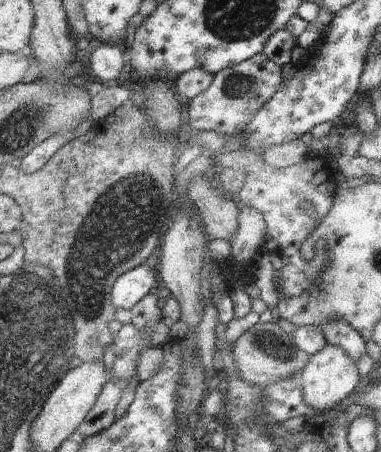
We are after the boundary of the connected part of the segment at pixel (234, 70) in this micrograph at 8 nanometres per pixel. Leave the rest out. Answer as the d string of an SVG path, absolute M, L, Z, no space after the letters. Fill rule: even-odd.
M266 52L222 70L214 77L212 85L189 103L188 113L192 130L214 130L233 138L238 133L248 131L258 113L281 91L284 82L282 72L285 70L288 69L278 65Z

